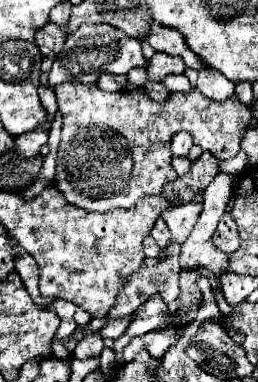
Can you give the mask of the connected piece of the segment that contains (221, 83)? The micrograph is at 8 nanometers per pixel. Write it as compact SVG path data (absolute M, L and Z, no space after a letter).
M208 67L199 71L196 87L213 101L225 101L235 93L235 83L227 81L227 77L223 77L219 71Z

